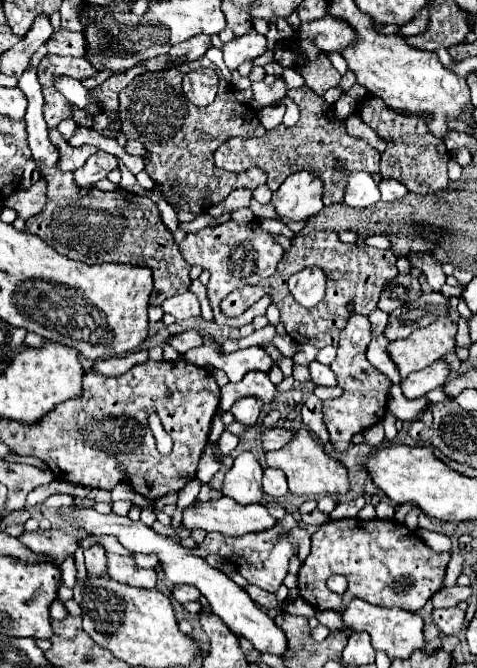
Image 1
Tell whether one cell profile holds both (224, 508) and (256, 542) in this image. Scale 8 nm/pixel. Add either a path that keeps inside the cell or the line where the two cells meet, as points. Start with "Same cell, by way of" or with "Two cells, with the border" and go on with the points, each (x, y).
Two cells, with the border (206, 533), (217, 532), (223, 535), (238, 537), (247, 533), (265, 531), (265, 529), (269, 529), (269, 527), (273, 527), (273, 525), (278, 523)

